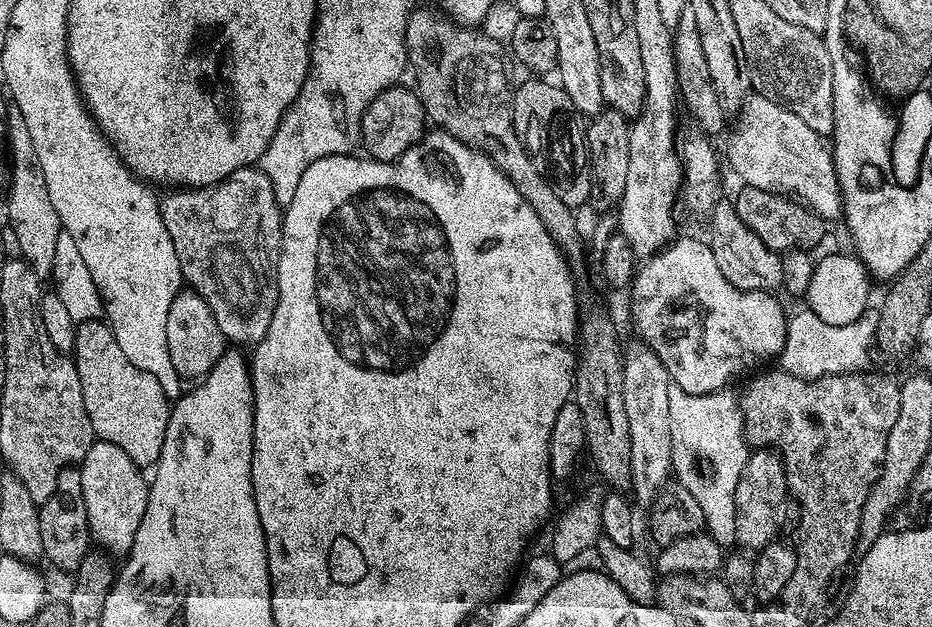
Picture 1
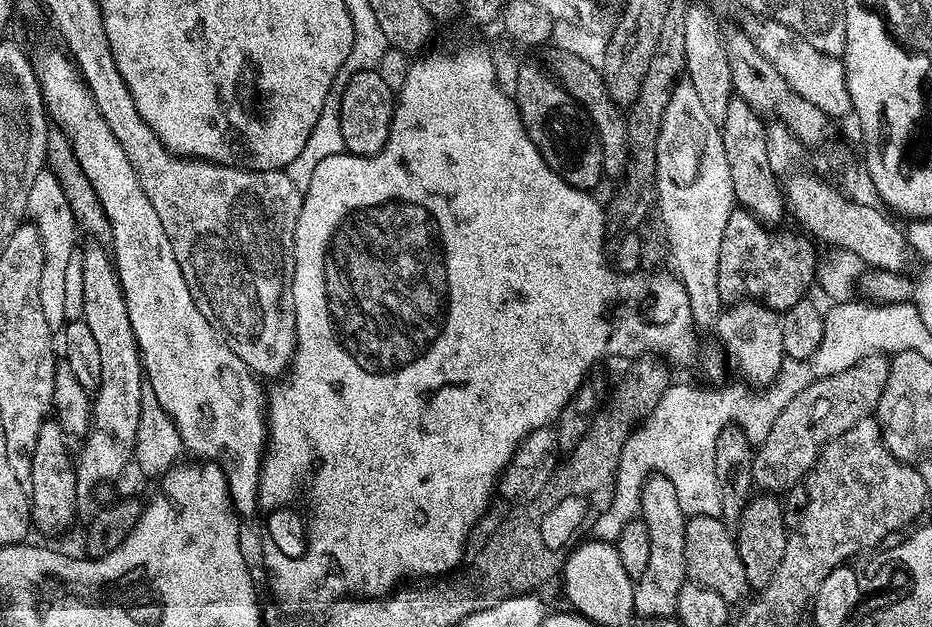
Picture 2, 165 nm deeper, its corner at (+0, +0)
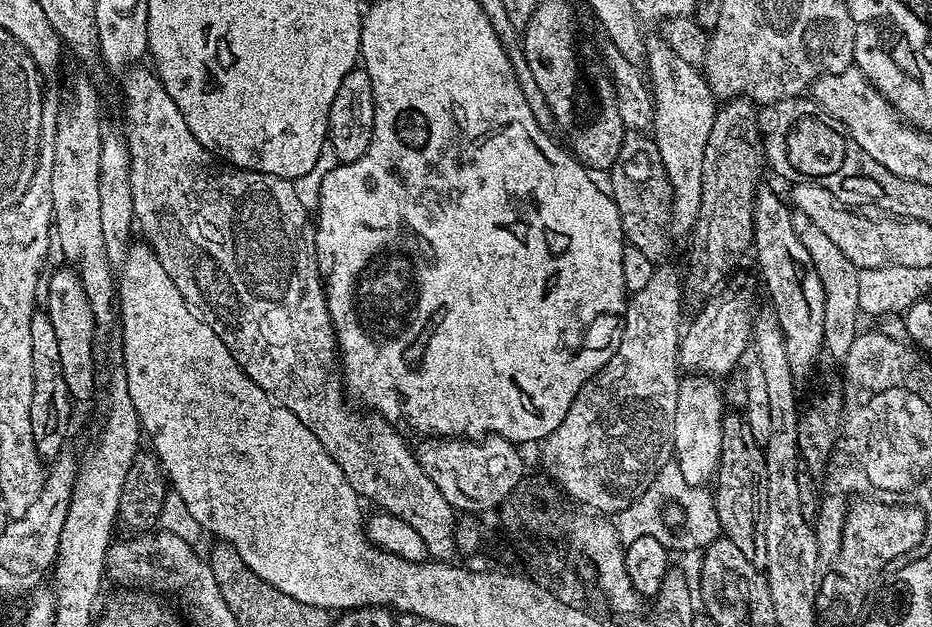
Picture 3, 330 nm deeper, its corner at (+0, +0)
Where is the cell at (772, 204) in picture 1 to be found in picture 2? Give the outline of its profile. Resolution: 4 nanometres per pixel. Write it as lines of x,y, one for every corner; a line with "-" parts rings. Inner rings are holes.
741,206
733,207
730,218
726,218
722,247
718,249
718,294
725,305
731,306
749,300
765,304
773,312
782,314
787,308
794,306
794,302
809,295
808,287
812,288
816,280
818,263
818,255
816,256
816,250
812,246
813,241
799,231
776,231
780,230
773,230
760,223
747,209

